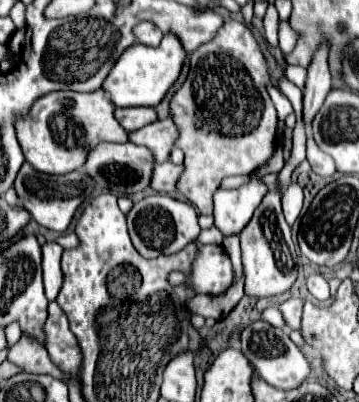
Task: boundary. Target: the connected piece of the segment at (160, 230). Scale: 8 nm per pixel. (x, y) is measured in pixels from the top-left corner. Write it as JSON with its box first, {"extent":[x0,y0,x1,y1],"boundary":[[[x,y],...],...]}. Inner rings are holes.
{"extent":[127,193,201,259],"boundary":[[[159,193],[147,195],[139,203],[135,203],[133,209],[127,213],[127,225],[135,249],[147,259],[181,251],[187,243],[195,241],[201,231],[197,223],[197,211],[189,203]]]}

